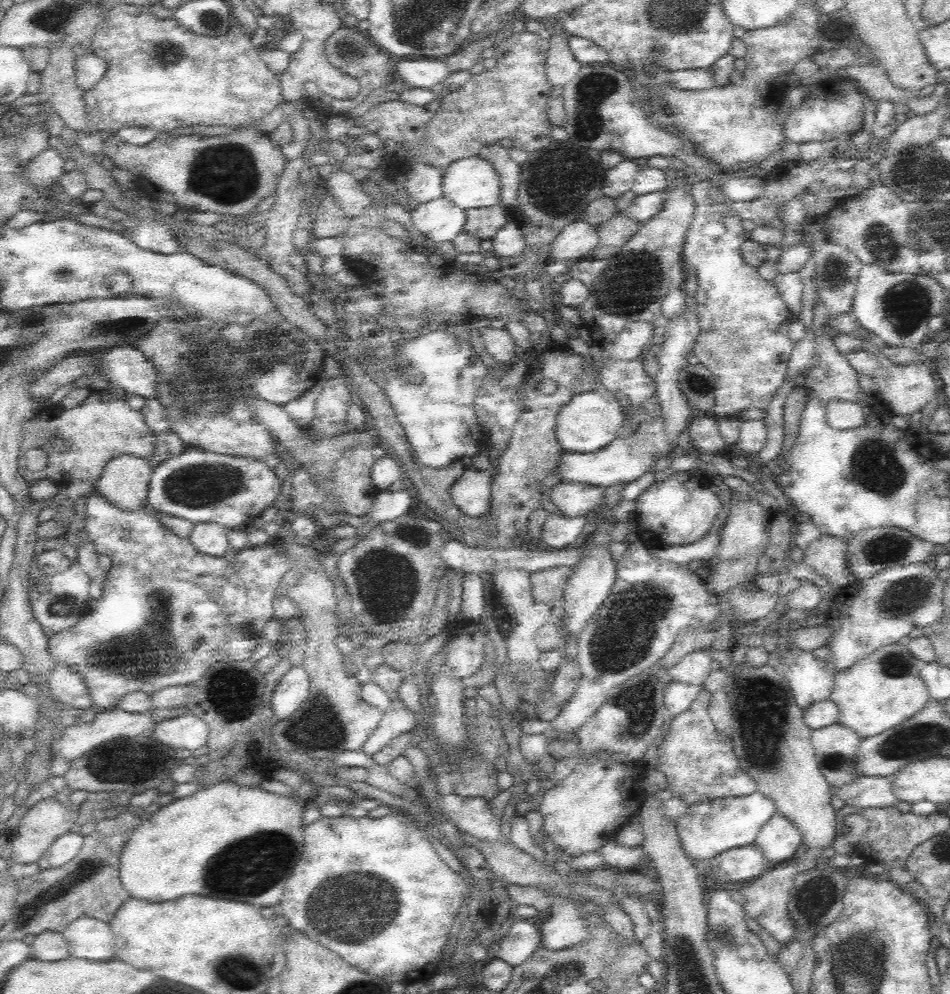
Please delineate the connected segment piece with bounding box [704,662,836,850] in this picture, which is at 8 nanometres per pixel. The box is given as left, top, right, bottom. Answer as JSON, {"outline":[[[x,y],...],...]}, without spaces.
{"outline":[[[746,662],[738,666],[728,666],[726,670],[716,670],[706,678],[704,688],[708,692],[716,692],[718,688],[726,688],[728,698],[732,700],[732,742],[734,742],[734,754],[738,758],[738,766],[742,772],[746,772],[754,782],[756,790],[770,798],[776,806],[776,810],[788,818],[798,830],[802,844],[808,848],[830,848],[836,842],[836,810],[832,808],[832,784],[826,780],[826,776],[820,772],[820,764],[816,760],[816,752],[812,746],[812,728],[804,722],[804,710],[796,704],[796,698],[792,696],[792,690],[784,676],[772,668],[772,666],[748,666]]]}

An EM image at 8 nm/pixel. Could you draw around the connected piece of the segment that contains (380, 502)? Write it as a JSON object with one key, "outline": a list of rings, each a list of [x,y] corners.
{"outline":[[[410,486],[406,490],[400,492],[378,492],[378,496],[374,498],[374,504],[370,508],[370,512],[366,514],[368,518],[368,528],[370,524],[382,524],[382,522],[392,522],[400,516],[410,514],[412,508],[412,496],[416,496],[414,490],[410,490]]]}

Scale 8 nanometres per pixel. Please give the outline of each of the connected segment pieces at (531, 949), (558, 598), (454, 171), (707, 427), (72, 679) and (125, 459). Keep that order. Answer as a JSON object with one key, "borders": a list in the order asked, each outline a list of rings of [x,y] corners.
{"borders":[[[[514,916],[510,932],[498,944],[500,952],[496,954],[496,958],[502,960],[504,964],[510,964],[512,968],[520,966],[542,946],[540,928],[530,924],[530,920]]],[[[552,566],[544,570],[536,570],[530,574],[530,592],[536,604],[544,606],[556,606],[562,604],[564,590],[568,584],[568,578],[572,576],[570,566]]],[[[460,158],[444,170],[442,192],[462,210],[490,208],[500,204],[500,176],[486,158]]],[[[708,416],[692,418],[692,422],[688,424],[688,434],[690,434],[692,448],[700,456],[708,456],[708,454],[714,456],[726,448],[726,442],[724,442],[718,422],[714,418],[708,418]]],[[[56,664],[56,668],[48,676],[48,690],[56,700],[70,704],[72,708],[82,708],[82,710],[92,708],[88,686],[84,684],[82,676],[70,670],[70,666]]],[[[124,454],[108,462],[94,492],[98,492],[118,510],[146,508],[152,472],[154,468],[150,460]]]]}

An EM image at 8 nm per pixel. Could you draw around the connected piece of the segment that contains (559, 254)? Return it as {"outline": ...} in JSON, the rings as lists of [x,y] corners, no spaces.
{"outline":[[[580,220],[564,226],[556,240],[550,246],[550,260],[576,262],[592,256],[592,250],[598,246],[596,226]]]}

